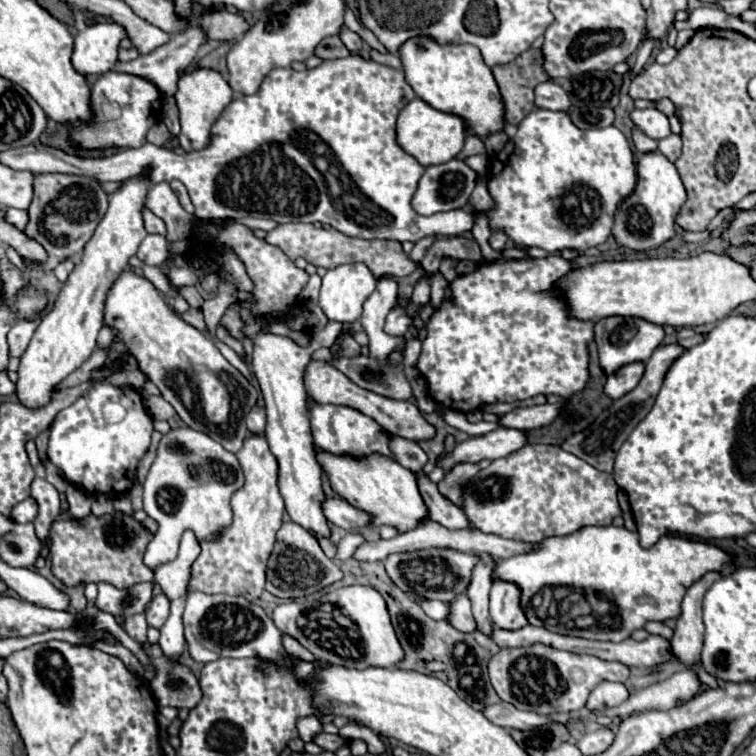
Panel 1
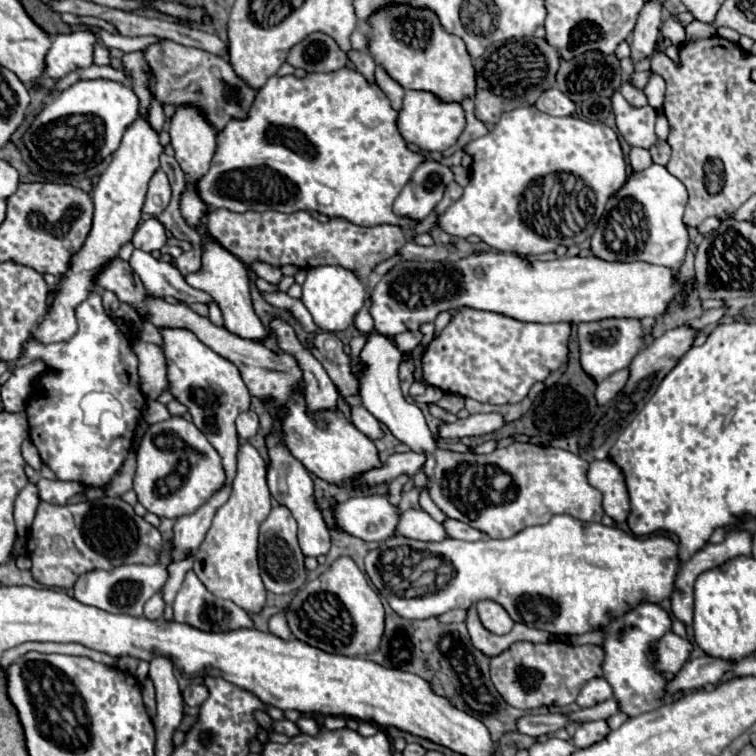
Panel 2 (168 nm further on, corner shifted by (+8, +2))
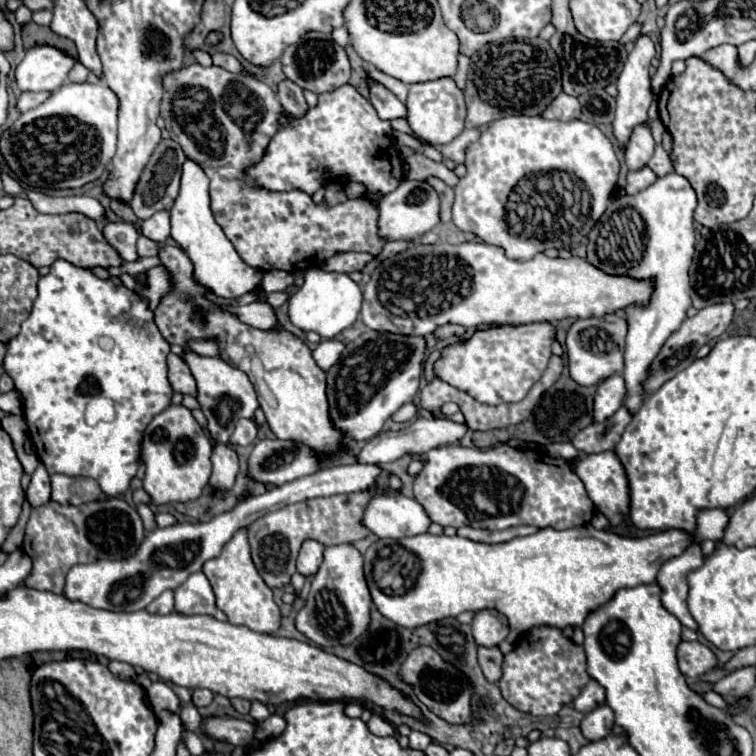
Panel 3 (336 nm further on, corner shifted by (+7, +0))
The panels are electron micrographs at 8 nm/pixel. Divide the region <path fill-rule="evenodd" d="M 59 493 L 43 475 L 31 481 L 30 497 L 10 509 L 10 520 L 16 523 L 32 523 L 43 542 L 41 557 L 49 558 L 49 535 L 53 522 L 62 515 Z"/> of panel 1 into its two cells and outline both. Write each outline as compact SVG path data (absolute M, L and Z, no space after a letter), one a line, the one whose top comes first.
M38 475L31 481L30 497L34 498L38 506L38 513L32 524L43 542L41 557L45 559L49 558L50 527L54 521L63 516L59 495L58 490L46 480L45 476Z
M28 497L10 509L10 520L16 523L33 523L37 513L37 502L35 502L33 497Z

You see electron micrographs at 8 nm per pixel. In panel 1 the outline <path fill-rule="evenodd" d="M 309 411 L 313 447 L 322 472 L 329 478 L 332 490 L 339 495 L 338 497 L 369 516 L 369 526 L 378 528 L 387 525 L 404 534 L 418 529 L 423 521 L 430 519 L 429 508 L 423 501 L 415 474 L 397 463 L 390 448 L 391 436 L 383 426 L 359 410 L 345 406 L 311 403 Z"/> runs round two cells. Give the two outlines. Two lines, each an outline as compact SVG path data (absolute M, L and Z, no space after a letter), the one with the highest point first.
M317 403L309 404L310 428L313 447L316 453L328 453L334 456L353 456L363 459L372 455L381 455L395 460L390 448L390 434L373 418L353 408Z
M316 453L316 459L324 475L329 478L332 490L351 506L367 514L369 526L378 528L387 525L404 534L418 529L423 521L430 519L429 508L423 501L415 474L396 460L381 455L358 459L328 453Z

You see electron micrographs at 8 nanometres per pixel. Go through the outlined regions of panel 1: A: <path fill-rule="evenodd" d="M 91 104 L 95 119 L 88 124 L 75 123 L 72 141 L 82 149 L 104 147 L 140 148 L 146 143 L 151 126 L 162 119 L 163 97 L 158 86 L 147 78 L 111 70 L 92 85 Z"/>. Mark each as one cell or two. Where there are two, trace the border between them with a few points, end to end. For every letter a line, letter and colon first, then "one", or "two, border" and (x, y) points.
A: one

